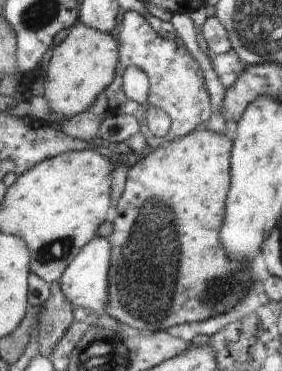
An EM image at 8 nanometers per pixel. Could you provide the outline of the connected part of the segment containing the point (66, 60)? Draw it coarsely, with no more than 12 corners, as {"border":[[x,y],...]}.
{"border":[[84,23],[52,49],[42,97],[76,116],[114,80],[119,44]]}

